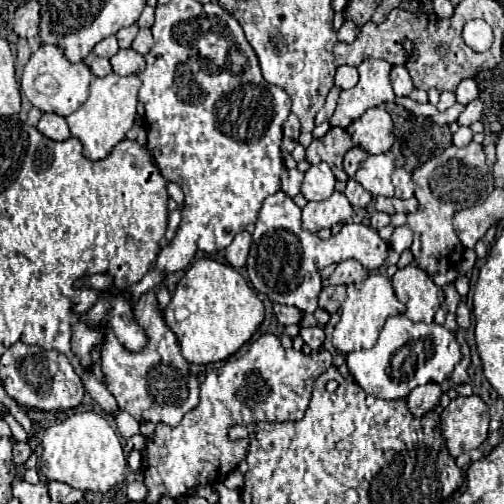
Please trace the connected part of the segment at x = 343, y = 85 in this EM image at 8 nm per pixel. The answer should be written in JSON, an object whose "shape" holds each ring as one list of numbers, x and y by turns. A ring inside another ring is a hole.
{"shape":[[341,65,337,67,337,75,335,75,335,85,339,89,351,89,355,87,359,80,357,68,349,65]]}

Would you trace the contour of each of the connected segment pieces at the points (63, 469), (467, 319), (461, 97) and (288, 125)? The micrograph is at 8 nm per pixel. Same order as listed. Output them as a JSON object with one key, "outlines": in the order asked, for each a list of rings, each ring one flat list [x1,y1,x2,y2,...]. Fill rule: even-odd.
{"outlines":[[[93,411,75,413,63,423,49,427,41,445,43,455,39,469,49,481,61,481,85,493,107,493,125,479,127,459,123,455,119,437,107,419]],[[465,301,459,303,455,315,457,315,457,323,459,323,461,329,467,329,467,327,471,325,471,311,469,311,469,307,465,305]],[[463,79,459,85,457,85,457,91,455,91,455,99,457,103,471,103,473,99,477,99,479,95,479,89,477,89,477,83,473,79]],[[293,113,283,123,283,135,289,137,289,139,297,139,299,137,299,119]]]}

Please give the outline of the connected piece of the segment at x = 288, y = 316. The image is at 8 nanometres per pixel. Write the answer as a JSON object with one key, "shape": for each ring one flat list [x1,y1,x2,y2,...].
{"shape":[[275,303,273,309,275,309,279,323,283,323,283,325,299,325,301,323,301,309,279,305,279,303]]}

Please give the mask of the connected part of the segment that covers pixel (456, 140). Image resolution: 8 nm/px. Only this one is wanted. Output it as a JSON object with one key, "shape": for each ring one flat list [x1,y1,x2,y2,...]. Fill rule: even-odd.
{"shape":[[459,127,459,131,453,135,453,145,455,147,465,147,465,145,471,143,471,139,473,139,471,129,469,127]]}

